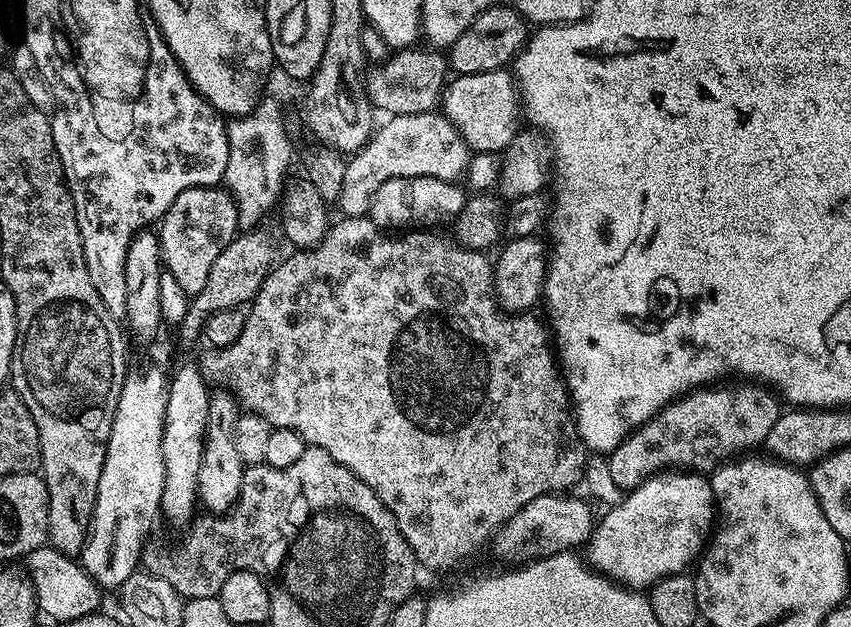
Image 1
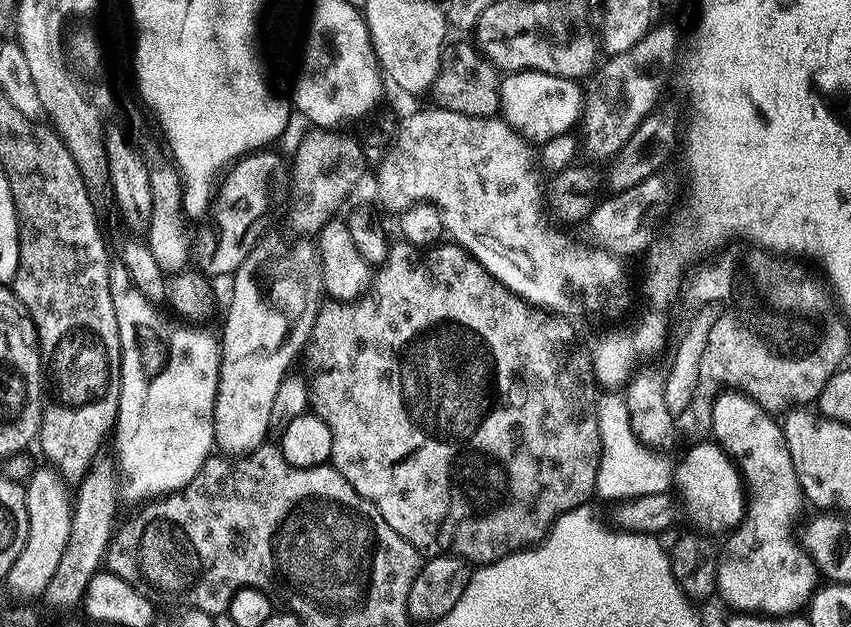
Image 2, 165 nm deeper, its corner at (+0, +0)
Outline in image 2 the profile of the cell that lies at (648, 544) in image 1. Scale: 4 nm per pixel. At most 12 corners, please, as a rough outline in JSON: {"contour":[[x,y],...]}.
{"contour":[[719,444],[675,465],[683,503],[709,533],[744,519],[746,485]]}

